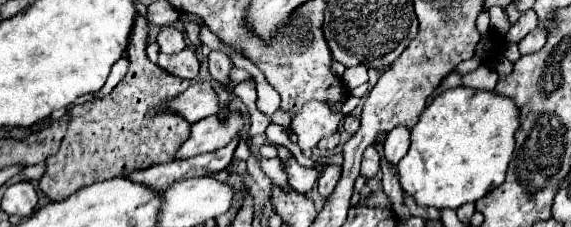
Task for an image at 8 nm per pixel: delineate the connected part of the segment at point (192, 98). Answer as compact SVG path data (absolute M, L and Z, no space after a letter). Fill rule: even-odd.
M210 82L190 84L190 88L186 92L182 92L180 96L176 96L168 106L170 106L170 110L184 116L190 124L194 124L210 114L216 114L220 110L218 94Z

